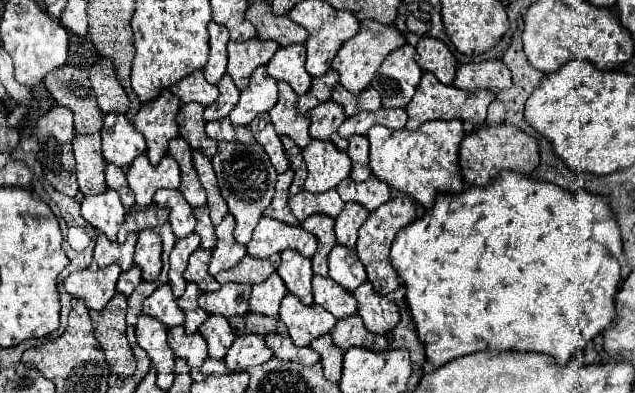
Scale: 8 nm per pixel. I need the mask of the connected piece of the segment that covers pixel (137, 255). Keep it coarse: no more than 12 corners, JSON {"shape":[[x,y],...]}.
{"shape":[[140,230],[134,262],[142,280],[162,270],[160,234]]}

